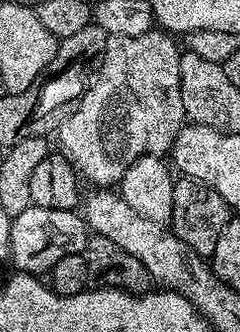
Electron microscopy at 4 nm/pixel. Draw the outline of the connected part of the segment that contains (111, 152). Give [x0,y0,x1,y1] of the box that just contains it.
[56,29,186,189]

